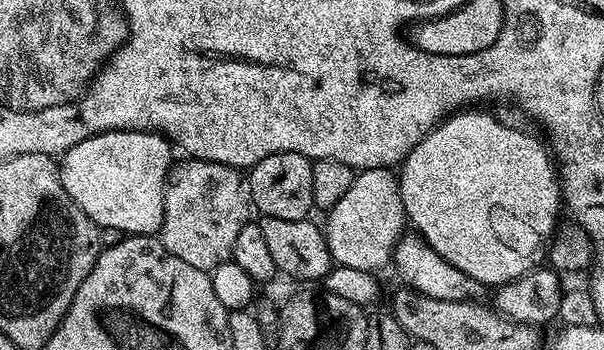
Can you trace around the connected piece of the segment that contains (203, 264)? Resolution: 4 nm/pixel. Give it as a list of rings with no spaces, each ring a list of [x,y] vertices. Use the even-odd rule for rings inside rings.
[[[186,158],[185,161],[176,162],[170,170],[169,179],[166,181],[164,197],[164,221],[161,224],[159,240],[183,263],[212,273],[223,262],[233,256],[236,236],[245,225],[250,222],[251,203],[245,188],[242,174],[229,165],[215,164],[197,158]]]

